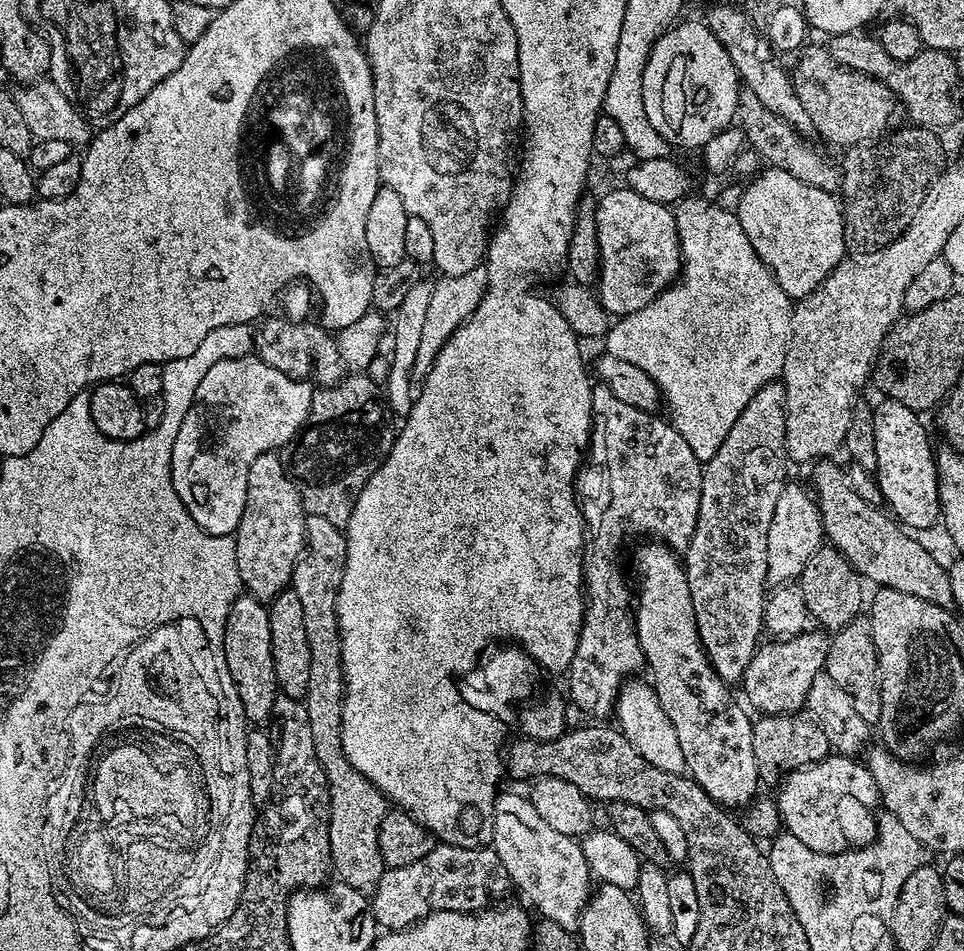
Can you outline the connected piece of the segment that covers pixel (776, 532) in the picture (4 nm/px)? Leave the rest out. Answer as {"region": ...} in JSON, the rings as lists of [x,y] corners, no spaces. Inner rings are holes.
{"region":[[[785,483],[778,506],[774,506],[774,522],[770,526],[768,579],[776,586],[803,577],[806,562],[810,562],[816,549],[826,540],[824,518],[815,495],[807,487],[804,489],[802,485],[792,483]]]}

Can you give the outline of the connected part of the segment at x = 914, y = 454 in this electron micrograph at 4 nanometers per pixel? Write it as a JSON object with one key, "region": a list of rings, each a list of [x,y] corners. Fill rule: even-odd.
{"region":[[[895,399],[884,402],[881,408],[875,409],[874,418],[874,444],[878,454],[875,469],[880,472],[880,490],[896,510],[895,515],[901,521],[906,520],[911,529],[928,528],[935,520],[937,523],[942,512],[936,456],[928,432],[913,408]]]}

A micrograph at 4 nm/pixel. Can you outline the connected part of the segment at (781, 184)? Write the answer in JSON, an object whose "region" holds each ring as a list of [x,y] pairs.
{"region":[[[761,167],[747,181],[735,213],[760,260],[793,301],[809,296],[845,259],[846,225],[841,201],[784,169]]]}

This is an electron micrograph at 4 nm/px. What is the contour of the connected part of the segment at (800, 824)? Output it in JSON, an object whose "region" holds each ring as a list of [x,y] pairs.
{"region":[[[832,754],[827,760],[809,764],[785,779],[788,781],[778,795],[783,827],[794,838],[810,846],[810,850],[833,856],[849,847],[848,836],[871,837],[877,831],[878,824],[868,816],[860,820],[859,810],[852,808],[860,796],[860,788],[870,784],[867,767],[854,761],[847,755]]]}

